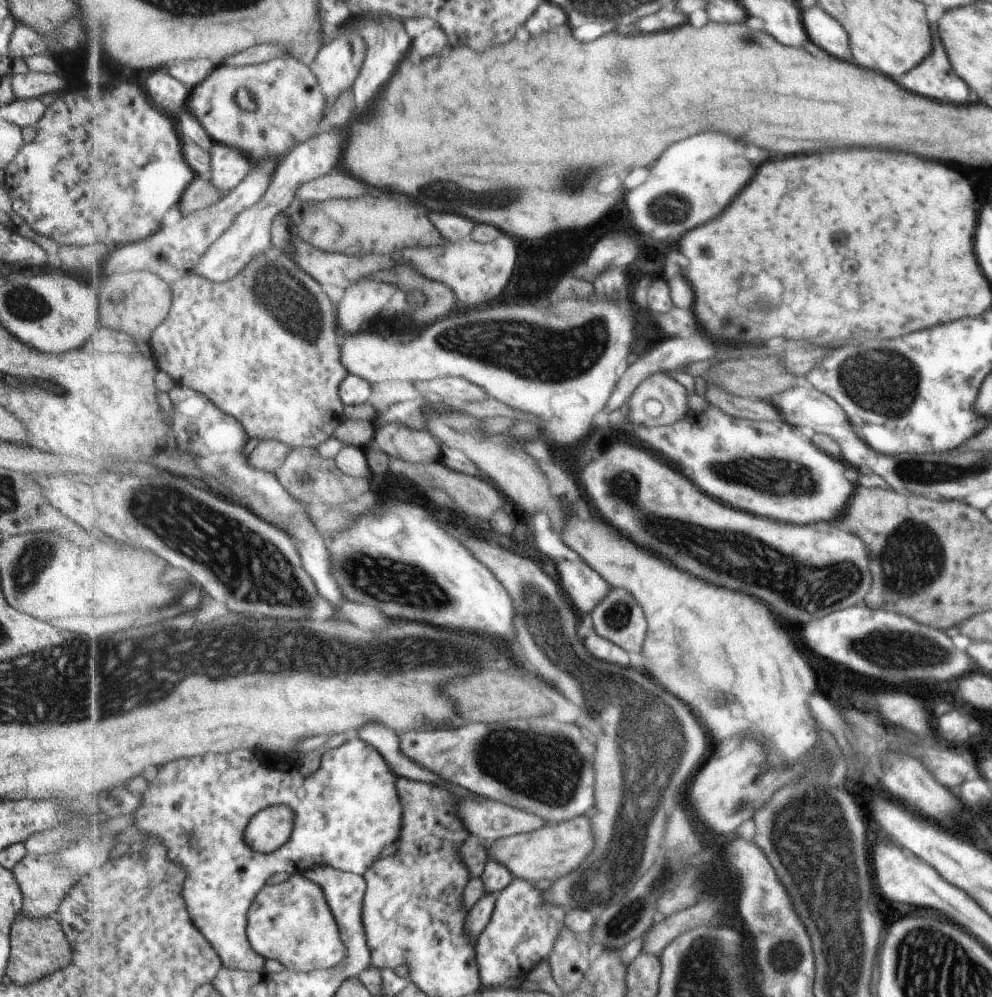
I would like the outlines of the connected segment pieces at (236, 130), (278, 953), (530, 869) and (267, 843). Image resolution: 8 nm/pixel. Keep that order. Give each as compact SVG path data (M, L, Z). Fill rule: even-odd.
M293 56L279 57L243 68L227 68L217 64L217 68L195 90L191 110L208 130L215 144L223 143L238 148L249 155L255 164L269 157L280 162L281 158L287 156L297 145L312 138L313 132L317 130L319 122L327 112L326 96L316 74L313 74L312 67ZM241 88L245 88L255 99L257 105L254 111L239 106L237 92Z
M305 874L261 889L248 914L248 937L260 955L266 959L277 959L286 968L297 971L334 969L348 960L347 943L343 940L325 891Z
M587 815L574 818L571 821L545 824L544 828L528 833L509 834L499 841L488 844L488 858L503 863L513 874L514 878L530 880L532 883L541 880L559 880L561 876L567 876L577 871L589 858L589 854L595 850L595 833L591 820Z
M289 805L267 806L251 818L245 841L255 852L272 853L291 838L295 820L296 812Z

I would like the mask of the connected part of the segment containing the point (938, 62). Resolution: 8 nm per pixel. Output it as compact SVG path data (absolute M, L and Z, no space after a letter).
M929 22L929 26L935 48L919 65L898 77L896 82L910 93L942 103L964 105L969 100L970 90L952 71L945 49L939 42L936 22Z

